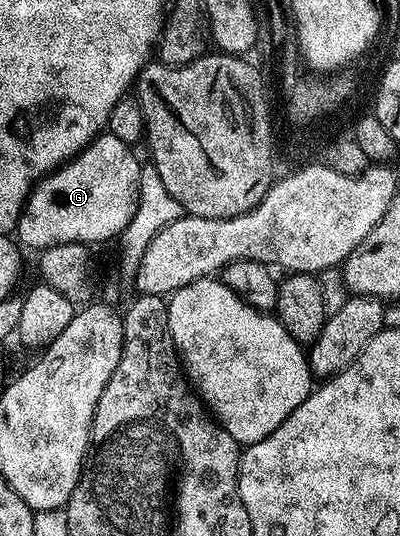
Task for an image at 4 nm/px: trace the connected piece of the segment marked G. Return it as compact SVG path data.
M102 132L64 166L44 175L21 210L16 241L26 251L40 252L68 242L92 244L120 236L131 224L131 216L135 216L139 204L143 162L133 155L133 150L130 143Z

